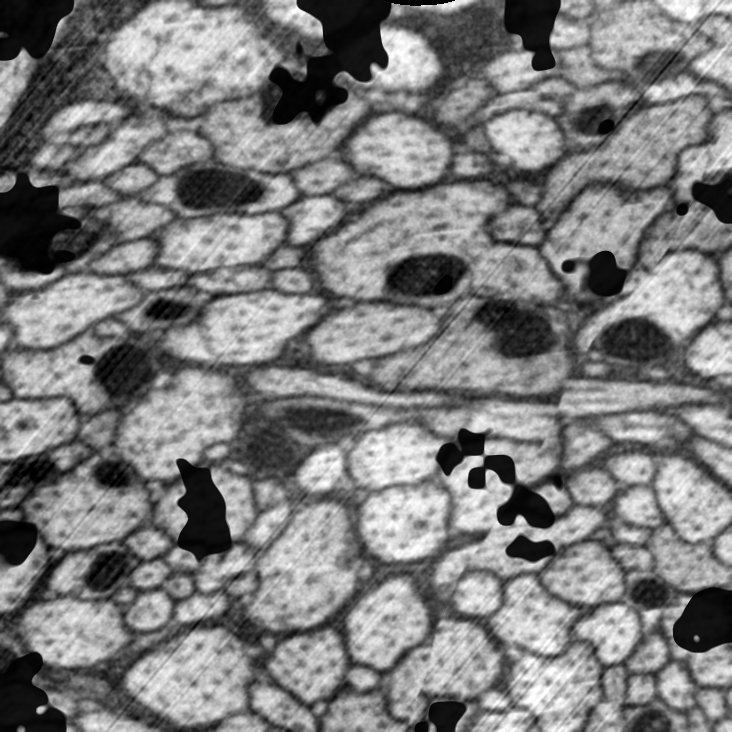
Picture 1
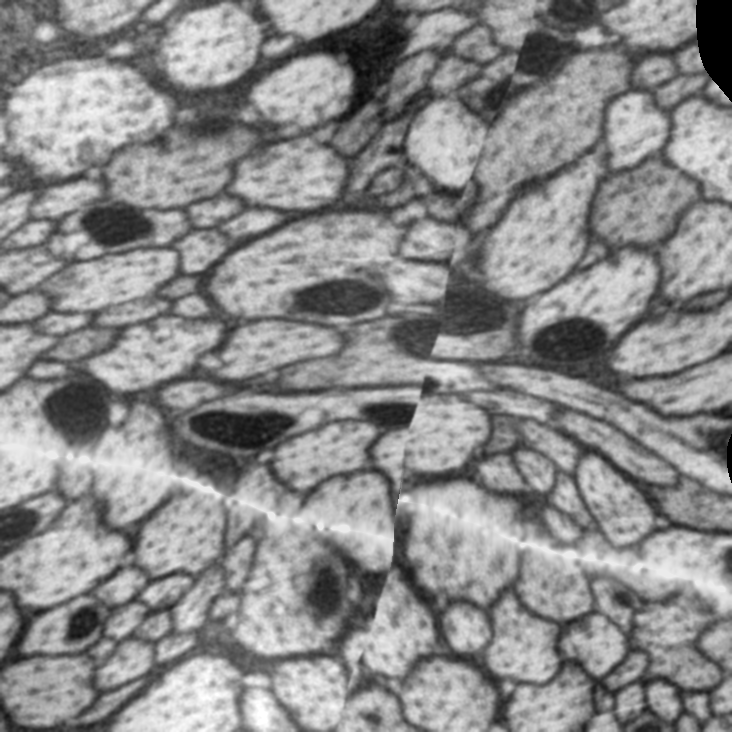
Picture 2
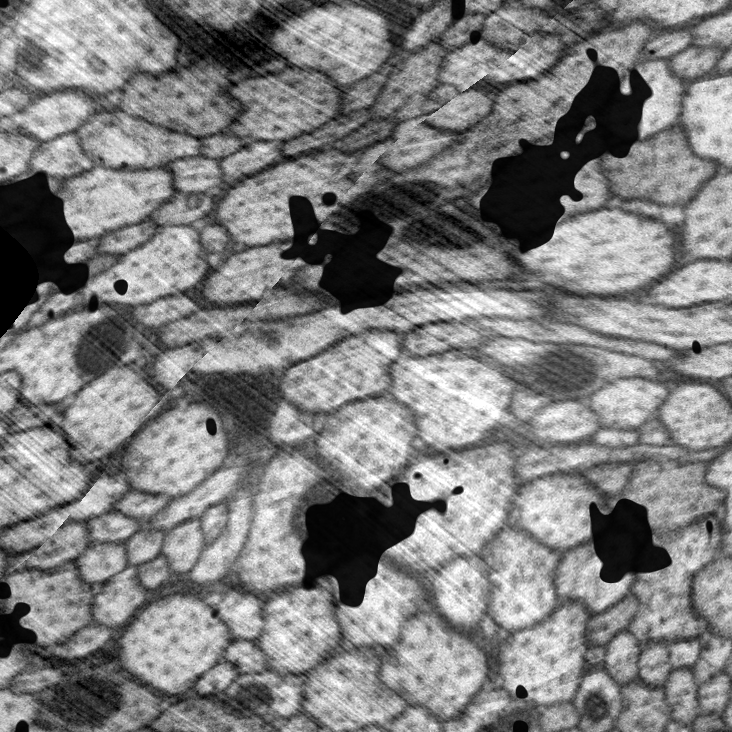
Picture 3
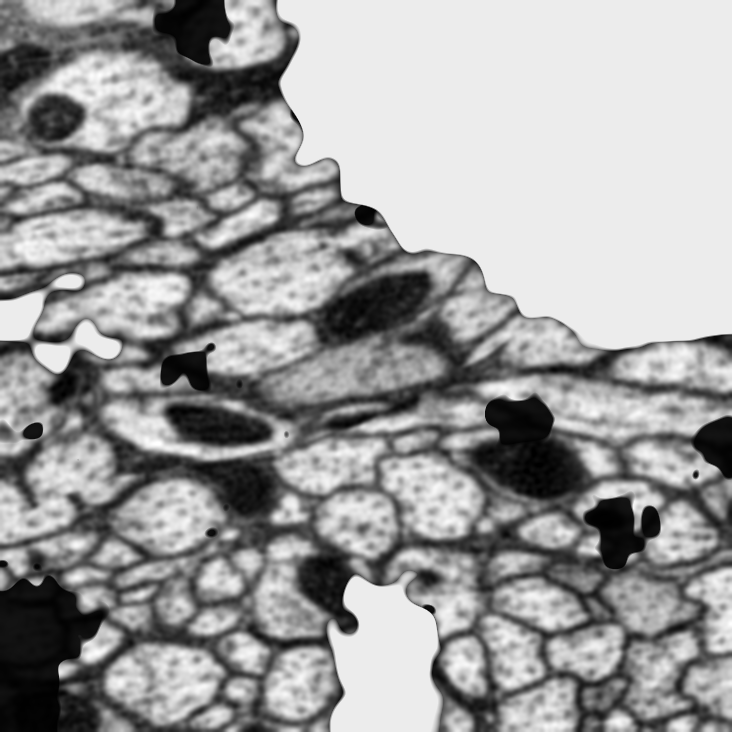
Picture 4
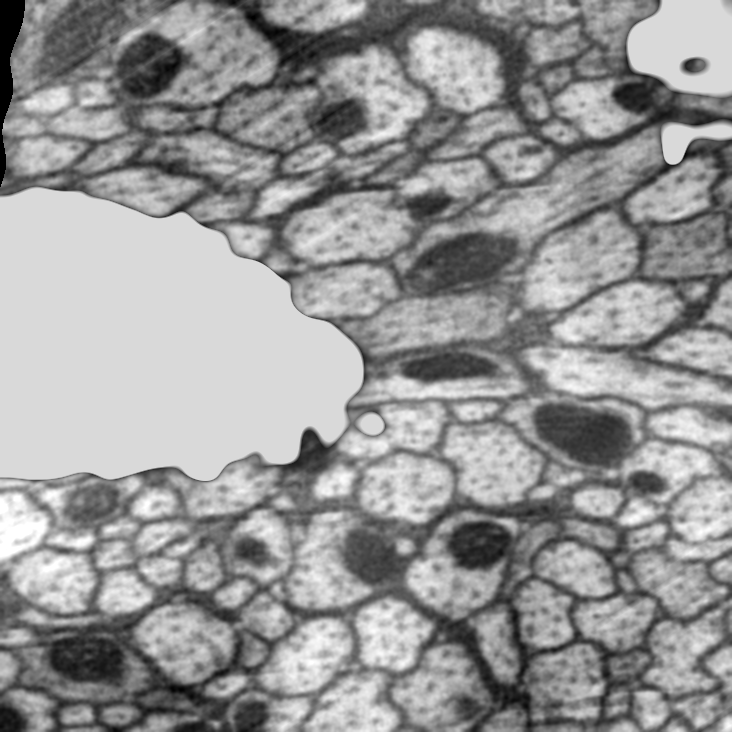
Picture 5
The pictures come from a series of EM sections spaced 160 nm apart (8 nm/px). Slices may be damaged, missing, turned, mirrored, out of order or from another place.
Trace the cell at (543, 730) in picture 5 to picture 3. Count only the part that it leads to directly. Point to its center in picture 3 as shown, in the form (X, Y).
(558, 717)

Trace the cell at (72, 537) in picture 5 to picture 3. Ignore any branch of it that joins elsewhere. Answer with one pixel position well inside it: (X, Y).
(51, 548)

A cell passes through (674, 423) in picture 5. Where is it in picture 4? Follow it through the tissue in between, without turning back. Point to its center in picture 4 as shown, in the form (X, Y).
(684, 467)

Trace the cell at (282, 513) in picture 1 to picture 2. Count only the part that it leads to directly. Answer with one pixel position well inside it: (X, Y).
(238, 560)

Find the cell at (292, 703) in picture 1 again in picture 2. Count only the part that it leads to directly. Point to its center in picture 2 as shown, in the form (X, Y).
(263, 715)

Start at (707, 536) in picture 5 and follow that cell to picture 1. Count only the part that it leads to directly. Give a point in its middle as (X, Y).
(699, 507)

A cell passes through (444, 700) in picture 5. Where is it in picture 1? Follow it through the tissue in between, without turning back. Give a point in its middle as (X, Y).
(455, 657)

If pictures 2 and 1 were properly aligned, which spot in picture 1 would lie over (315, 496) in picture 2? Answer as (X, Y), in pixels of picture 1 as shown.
(367, 503)

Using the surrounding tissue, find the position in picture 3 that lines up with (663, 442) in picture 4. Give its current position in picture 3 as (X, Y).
(674, 345)

